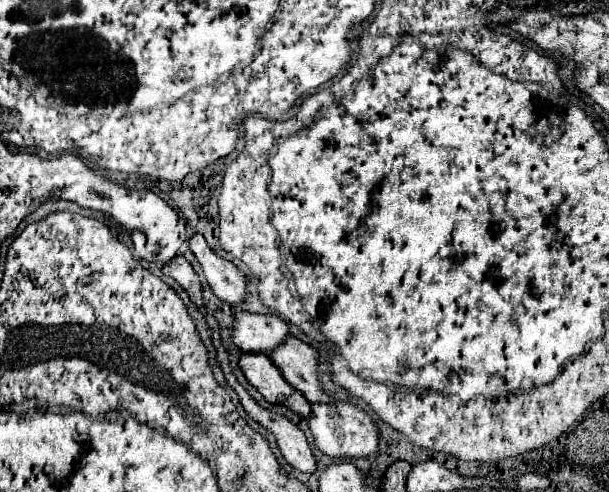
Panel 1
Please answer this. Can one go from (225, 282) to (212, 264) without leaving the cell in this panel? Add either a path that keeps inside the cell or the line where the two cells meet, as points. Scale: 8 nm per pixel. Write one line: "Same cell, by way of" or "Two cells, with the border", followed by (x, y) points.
Same cell, by way of (217, 277)

